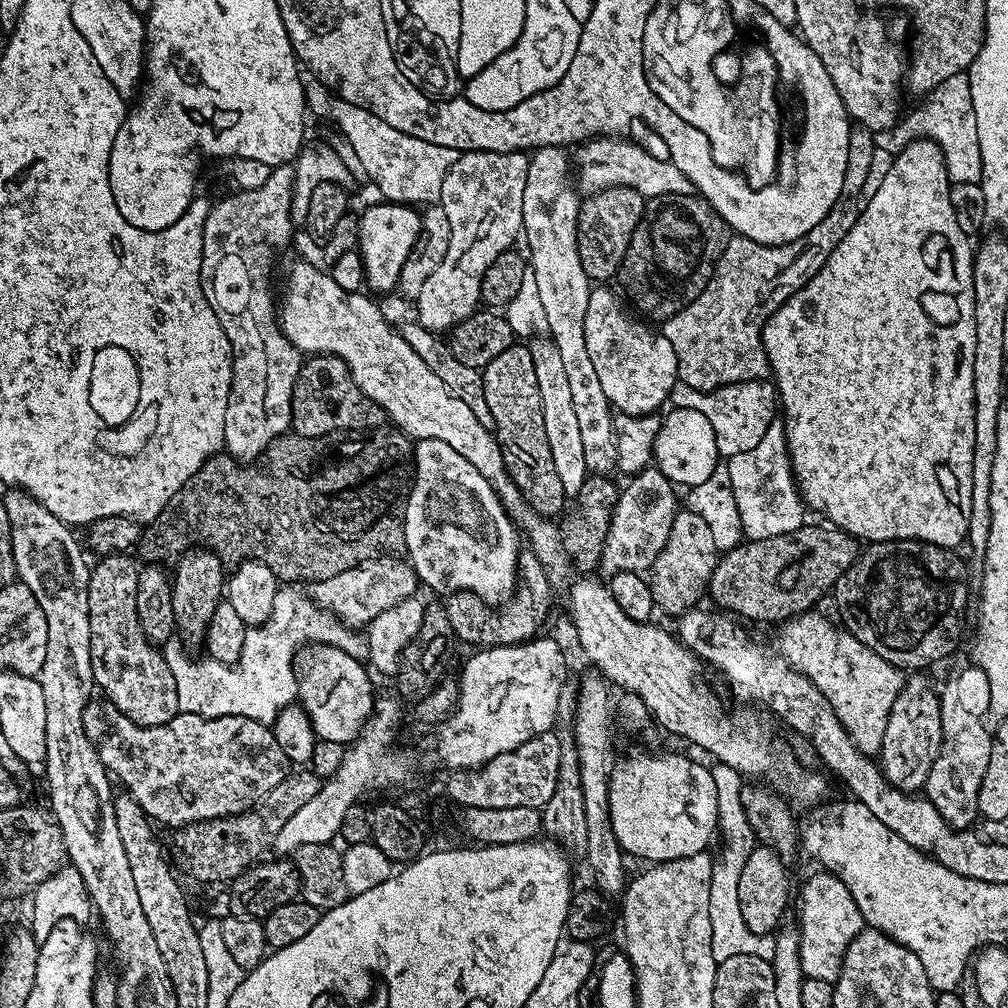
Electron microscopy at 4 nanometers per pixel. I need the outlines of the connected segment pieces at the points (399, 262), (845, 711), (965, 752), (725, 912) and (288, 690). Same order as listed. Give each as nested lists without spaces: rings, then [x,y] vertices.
[[[395,202],[372,204],[359,213],[360,242],[358,251],[364,260],[364,278],[373,293],[388,292],[397,287],[402,265],[410,258],[410,250],[420,233],[421,213],[415,207]]]
[[[817,612],[794,616],[781,627],[779,655],[822,692],[859,752],[879,753],[888,715],[906,683],[905,673]]]
[[[973,662],[966,663],[965,668],[960,668],[948,680],[948,685],[939,689],[940,717],[942,718],[942,738],[944,744],[940,748],[938,758],[934,758],[934,766],[930,766],[930,774],[926,778],[922,789],[923,795],[935,806],[938,814],[946,818],[949,824],[957,830],[968,830],[972,823],[980,816],[978,806],[978,790],[982,790],[982,778],[986,778],[986,766],[990,766],[990,750],[994,739],[990,728],[984,725],[989,715],[990,682],[986,674]]]
[[[719,762],[713,763],[711,769],[714,790],[718,793],[716,827],[719,839],[724,839],[720,844],[720,856],[718,852],[712,866],[712,881],[710,882],[710,942],[714,958],[719,962],[736,954],[761,955],[765,951],[763,949],[765,941],[747,929],[738,902],[738,880],[750,851],[748,839],[751,841],[754,836],[742,804],[742,792],[746,780],[738,770]]]
[[[263,623],[260,626],[247,627],[245,629],[242,654],[237,660],[236,666],[229,666],[222,662],[218,662],[209,656],[202,656],[202,659],[194,660],[184,652],[182,648],[183,643],[179,637],[173,636],[167,640],[167,642],[162,646],[162,651],[164,654],[164,661],[170,667],[170,672],[174,675],[175,686],[178,688],[178,704],[180,711],[184,713],[198,714],[200,717],[206,717],[208,719],[214,717],[246,717],[250,718],[252,721],[257,721],[260,724],[267,724],[270,726],[273,721],[276,720],[278,713],[280,713],[282,709],[291,707],[291,705],[297,701],[297,698],[299,697],[299,677],[296,672],[293,674],[286,674],[288,663],[295,662],[296,660],[297,651],[282,648],[282,642],[284,642],[284,640],[278,640],[278,638],[266,638],[266,634],[268,634],[268,626],[266,623]]]

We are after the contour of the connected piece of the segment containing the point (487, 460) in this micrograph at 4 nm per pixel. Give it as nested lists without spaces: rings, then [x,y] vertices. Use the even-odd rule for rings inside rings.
[[[300,260],[289,270],[284,293],[278,296],[280,331],[302,354],[342,358],[362,394],[378,402],[385,417],[401,432],[416,440],[446,442],[446,446],[458,450],[458,454],[462,454],[462,458],[466,458],[466,462],[470,462],[470,466],[490,482],[504,511],[522,533],[527,547],[538,558],[552,584],[559,586],[574,572],[560,541],[559,527],[549,517],[539,516],[508,476],[493,429],[482,426],[482,422],[474,418],[474,410],[470,410],[462,398],[455,396],[446,382],[442,382],[442,378],[438,378],[438,374],[434,374],[434,370],[414,354],[397,329],[395,332],[388,325],[383,310],[371,300],[373,297],[364,295],[363,291],[342,290],[325,269],[323,272]]]

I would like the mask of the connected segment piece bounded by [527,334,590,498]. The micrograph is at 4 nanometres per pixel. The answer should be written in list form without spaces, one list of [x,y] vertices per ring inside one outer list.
[[[547,334],[532,336],[527,347],[530,350],[530,358],[534,358],[534,375],[538,377],[538,394],[542,398],[542,423],[546,425],[546,439],[550,441],[554,470],[562,481],[565,497],[579,497],[590,473],[586,466],[586,454],[582,450],[582,433],[578,427],[578,418],[574,411],[573,396],[566,375],[566,366],[562,363],[562,354],[558,354],[558,346]]]

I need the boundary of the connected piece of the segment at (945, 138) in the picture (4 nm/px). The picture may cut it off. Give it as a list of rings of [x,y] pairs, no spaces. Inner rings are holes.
[[[967,72],[946,78],[938,87],[923,97],[921,108],[901,119],[889,132],[875,133],[876,147],[898,153],[909,140],[933,140],[942,150],[948,179],[952,184],[979,184],[982,178],[982,154],[978,146],[978,118],[974,118],[974,102],[970,102],[970,82]]]

